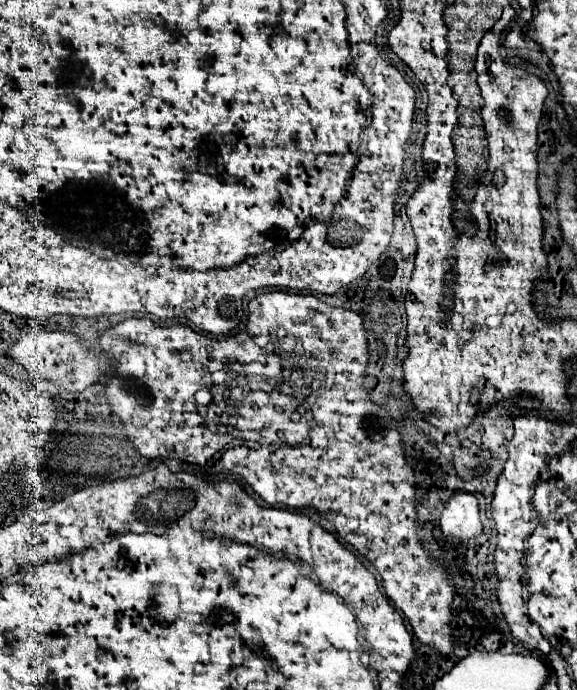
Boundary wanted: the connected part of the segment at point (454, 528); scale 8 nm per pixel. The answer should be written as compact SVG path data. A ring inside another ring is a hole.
M458 492L446 504L440 520L440 528L444 536L458 540L472 540L484 534L480 516L478 516L478 500L472 494Z

